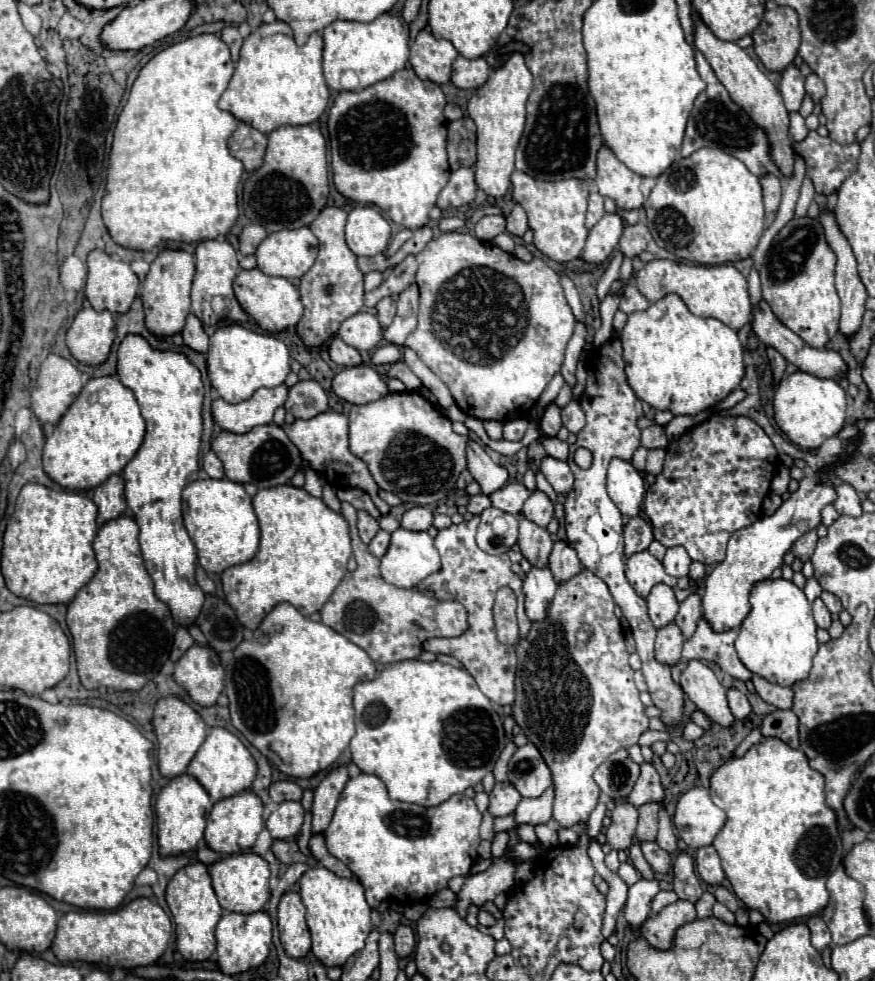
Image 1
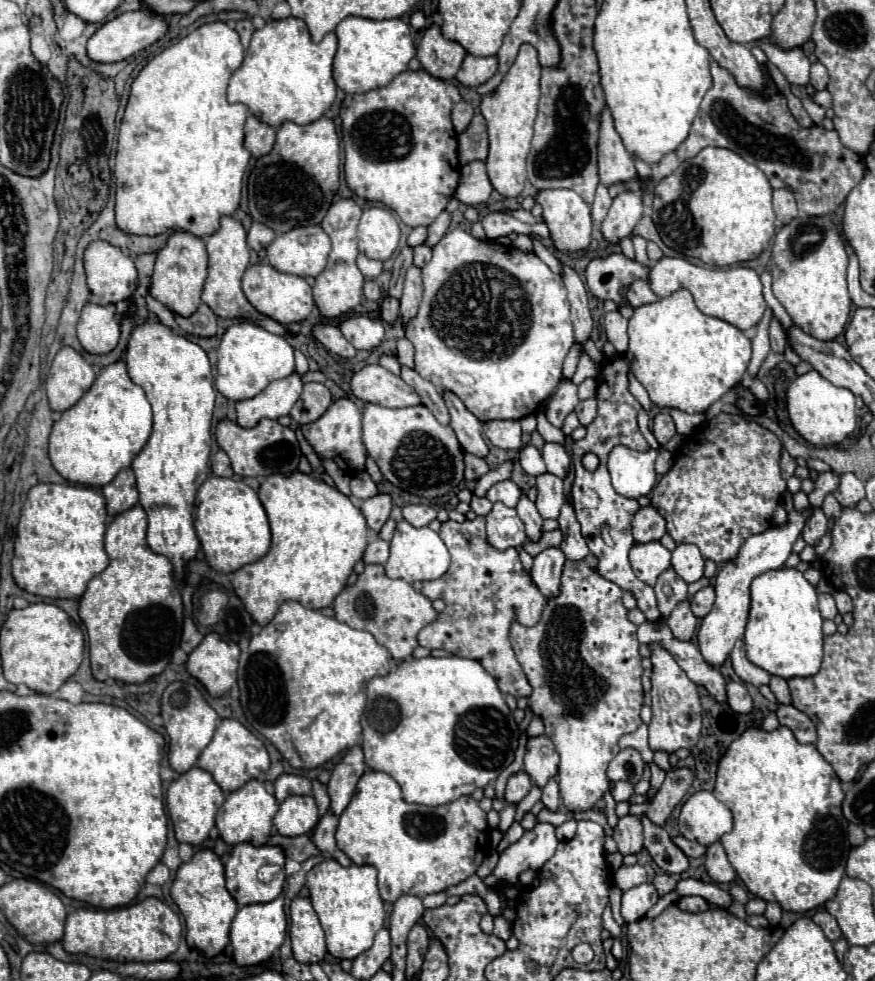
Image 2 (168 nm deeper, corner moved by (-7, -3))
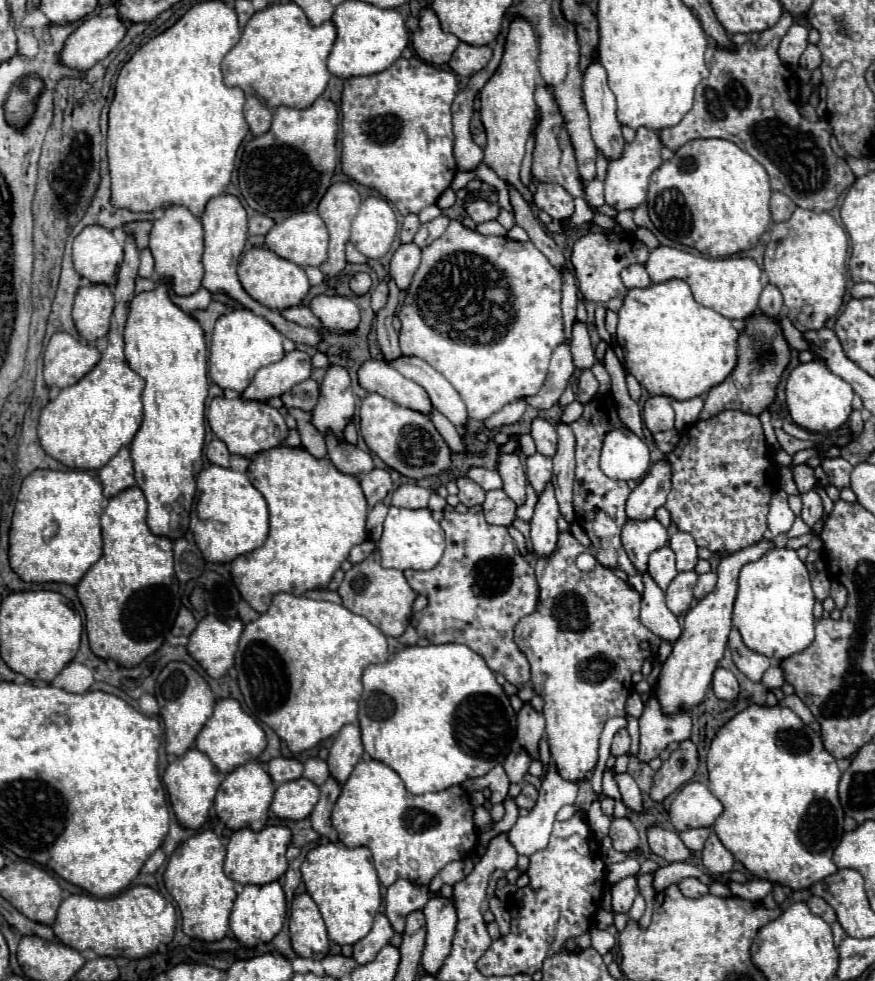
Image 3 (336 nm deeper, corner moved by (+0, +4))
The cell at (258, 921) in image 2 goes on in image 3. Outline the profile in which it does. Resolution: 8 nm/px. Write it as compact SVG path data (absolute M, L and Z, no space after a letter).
M273 881L267 885L245 885L235 899L229 925L231 925L235 939L241 945L253 947L257 943L271 941L281 931L285 915L287 915L287 899L285 899L285 893L279 881Z

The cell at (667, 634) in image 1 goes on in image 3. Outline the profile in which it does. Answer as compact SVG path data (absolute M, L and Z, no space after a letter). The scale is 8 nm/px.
M683 571L683 573L677 573L677 577L669 583L667 587L667 607L679 615L679 613L685 613L689 607L691 607L691 601L693 601L693 587L697 583L697 573L695 571Z

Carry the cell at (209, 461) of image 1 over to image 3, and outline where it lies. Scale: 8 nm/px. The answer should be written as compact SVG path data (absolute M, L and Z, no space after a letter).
M213 439L211 443L209 443L209 447L207 447L207 459L211 461L211 463L215 463L215 465L221 465L221 467L229 467L229 457L231 457L231 453L229 453L229 449L227 449L227 445L221 441L221 439Z

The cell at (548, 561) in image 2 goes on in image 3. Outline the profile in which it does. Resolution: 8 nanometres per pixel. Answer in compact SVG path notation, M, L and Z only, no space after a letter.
M547 483L545 489L539 493L537 505L535 505L535 513L533 519L529 521L531 525L531 547L533 553L539 555L549 555L555 545L557 545L557 519L559 519L559 505L553 493L553 485Z

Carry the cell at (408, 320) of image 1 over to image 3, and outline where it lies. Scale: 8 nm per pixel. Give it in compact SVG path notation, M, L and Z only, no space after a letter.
M411 241L411 243L401 243L397 251L391 257L391 271L389 275L397 283L399 289L407 289L417 267L421 263L421 249Z

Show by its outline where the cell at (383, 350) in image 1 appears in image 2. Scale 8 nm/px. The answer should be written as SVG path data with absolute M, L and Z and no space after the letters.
M386 296L380 304L380 318L386 322L386 324L394 324L400 316L400 304L396 298L392 296Z

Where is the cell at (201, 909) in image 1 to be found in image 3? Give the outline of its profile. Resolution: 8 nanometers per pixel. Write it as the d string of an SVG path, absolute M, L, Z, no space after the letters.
M205 829L181 843L177 853L171 855L165 867L165 887L179 905L181 919L185 921L183 931L189 937L197 937L203 941L219 941L229 933L229 915L237 893L235 881L231 881L223 871L223 859L225 845L211 829Z

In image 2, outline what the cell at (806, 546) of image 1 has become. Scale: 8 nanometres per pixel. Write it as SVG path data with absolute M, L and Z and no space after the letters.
M814 508L812 516L808 518L806 526L804 526L804 532L802 532L802 538L806 540L808 546L816 546L820 542L820 538L824 536L824 532L828 530L828 520L824 516L824 512L820 508Z

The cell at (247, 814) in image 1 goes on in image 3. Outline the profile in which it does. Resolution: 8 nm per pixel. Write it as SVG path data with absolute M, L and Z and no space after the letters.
M251 759L245 765L239 765L235 771L225 775L215 797L215 811L229 829L251 827L253 831L261 831L267 823L273 793L275 793L275 783L265 771L263 763L257 759Z

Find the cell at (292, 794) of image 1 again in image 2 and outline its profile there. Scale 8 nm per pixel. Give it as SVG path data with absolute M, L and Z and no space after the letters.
M282 774L274 782L274 790L276 790L276 800L284 802L288 796L308 796L312 792L312 782L306 780L304 776Z

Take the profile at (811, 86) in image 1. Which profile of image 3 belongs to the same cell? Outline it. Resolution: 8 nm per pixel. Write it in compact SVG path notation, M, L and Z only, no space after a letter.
M809 45L809 47L803 51L803 55L801 55L801 67L813 71L813 69L817 69L819 65L821 65L821 51L819 51L817 45Z

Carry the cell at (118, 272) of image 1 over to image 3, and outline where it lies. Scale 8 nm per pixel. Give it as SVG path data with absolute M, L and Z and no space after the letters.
M85 227L73 241L75 271L91 283L115 285L121 261L123 247L105 227Z

